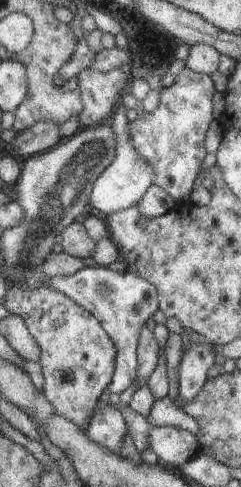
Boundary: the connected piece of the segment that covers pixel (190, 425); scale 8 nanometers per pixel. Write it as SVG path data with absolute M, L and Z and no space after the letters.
M167 396L154 403L147 421L152 427L176 427L187 430L196 438L199 431L196 420L179 409Z

